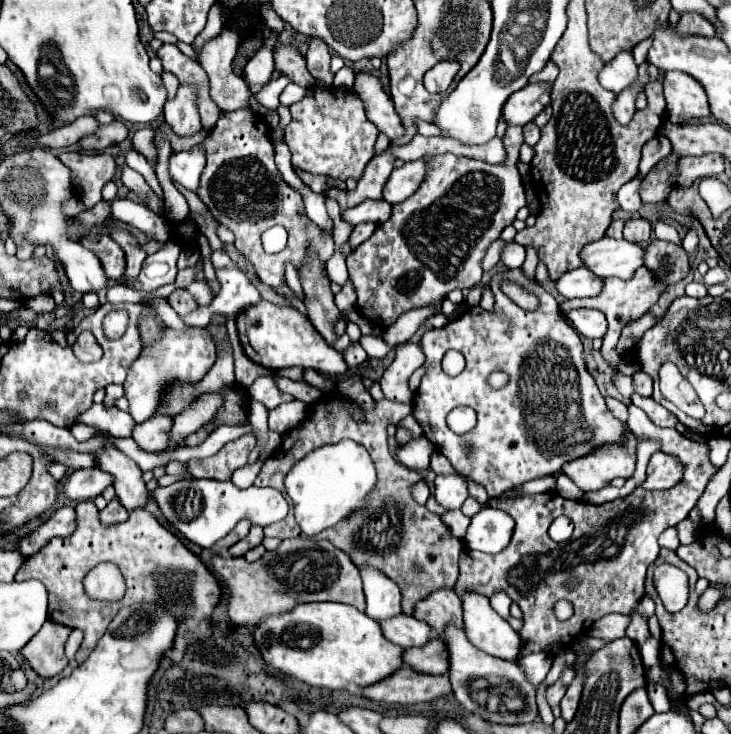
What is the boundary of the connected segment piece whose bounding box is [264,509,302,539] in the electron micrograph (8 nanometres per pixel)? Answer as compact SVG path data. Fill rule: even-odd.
M290 509L288 517L286 517L284 521L278 521L278 523L268 525L268 527L264 529L264 535L266 535L266 537L280 537L280 539L298 537L300 533L302 533L302 531L300 531L300 527L298 527L296 521L294 521L294 513L292 513L292 509Z

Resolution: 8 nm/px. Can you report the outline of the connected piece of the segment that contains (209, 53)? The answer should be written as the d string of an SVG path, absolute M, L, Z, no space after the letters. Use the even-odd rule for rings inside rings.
M222 29L222 33L214 39L210 39L204 49L198 53L198 61L200 65L204 67L204 71L208 73L210 77L210 97L216 101L216 105L222 109L222 111L236 111L236 109L242 109L242 107L250 107L250 111L258 111L258 115L266 115L268 109L264 105L260 105L254 95L250 93L246 81L242 77L236 77L232 73L232 59L236 55L236 49L238 49L238 43L240 43L240 35L238 31L230 31L230 29Z

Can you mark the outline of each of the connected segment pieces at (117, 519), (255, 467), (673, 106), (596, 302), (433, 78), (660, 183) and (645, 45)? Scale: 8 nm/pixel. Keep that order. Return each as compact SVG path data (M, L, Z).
M112 499L102 511L100 511L100 521L106 525L114 525L114 523L122 523L128 519L128 511L126 507L122 507L122 503L118 499Z
M257 459L255 463L237 469L232 474L232 483L234 483L234 485L240 489L246 489L250 487L253 485L256 477L258 476L262 465L263 461L261 459Z
M668 71L664 77L664 97L666 97L666 117L672 123L688 123L690 119L704 119L710 117L710 105L706 99L704 87L690 75L682 71Z
M640 267L632 279L624 281L624 279L618 279L618 277L608 277L608 279L604 279L604 289L602 289L600 295L590 297L590 299L564 301L564 303L560 304L560 309L563 313L568 313L570 309L592 307L592 309L598 309L598 311L602 311L602 313L606 315L606 319L608 319L608 323L610 323L610 329L608 329L608 333L604 335L604 343L602 343L604 349L600 349L600 353L602 353L604 361L606 361L612 369L616 369L620 357L618 357L618 351L616 351L614 347L616 347L616 343L618 343L618 337L620 337L620 333L622 333L622 327L626 327L626 325L632 323L632 321L638 321L638 319L658 301L658 297L660 297L664 291L666 291L666 287L658 287L658 279L654 279L654 275L650 275L650 269L648 269L648 267Z
M440 61L432 67L432 71L426 73L424 87L430 93L444 93L444 91L448 91L456 73L458 73L458 63L456 61Z
M668 163L662 169L660 167L652 169L642 181L642 189L640 189L642 201L644 203L666 201L666 197L670 195L672 187L674 187L676 177L678 177L678 163Z
M649 37L636 45L632 51L633 56L636 56L636 64L641 65L646 61L649 47L651 46L652 38Z

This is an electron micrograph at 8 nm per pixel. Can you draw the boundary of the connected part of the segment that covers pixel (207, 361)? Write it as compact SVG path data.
M164 327L162 337L154 343L148 343L144 351L140 351L138 359L130 365L128 377L124 381L124 395L130 401L130 415L134 417L134 421L142 423L156 415L162 395L178 377L184 377L184 383L196 383L210 371L214 361L216 345L208 327L188 327L186 331Z

